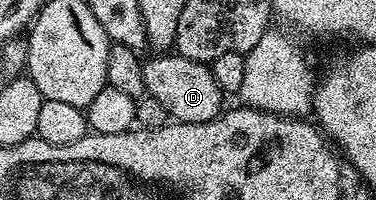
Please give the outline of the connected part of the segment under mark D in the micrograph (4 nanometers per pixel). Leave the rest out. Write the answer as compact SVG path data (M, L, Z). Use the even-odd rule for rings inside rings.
M166 52L161 56L154 56L158 58L146 58L142 63L142 71L144 72L144 84L146 85L146 94L149 97L155 98L156 100L160 100L160 104L164 104L164 108L170 113L171 119L175 122L207 122L208 120L212 120L213 118L218 117L219 114L223 113L224 105L222 106L222 101L224 101L224 95L222 90L216 84L216 80L212 76L212 72L210 71L209 65L204 62L197 62L196 60L192 60L191 58L185 58L184 55L179 54L177 52Z

